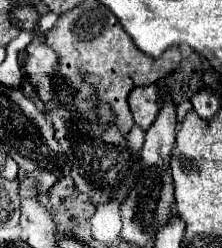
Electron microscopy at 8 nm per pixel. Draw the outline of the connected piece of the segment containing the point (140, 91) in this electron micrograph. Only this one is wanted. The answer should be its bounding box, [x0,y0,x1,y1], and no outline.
[130,86,160,128]

